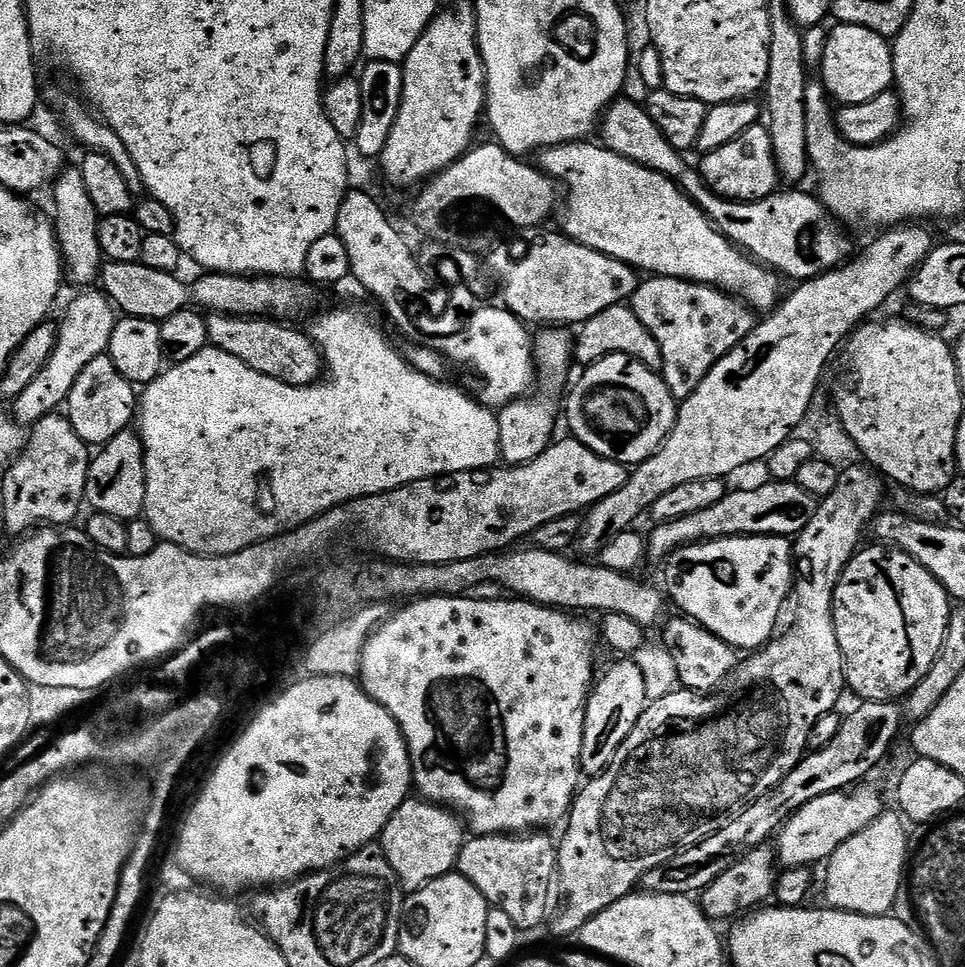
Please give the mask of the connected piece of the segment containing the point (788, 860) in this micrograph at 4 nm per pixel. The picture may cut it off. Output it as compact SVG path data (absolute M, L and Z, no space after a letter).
M856 786L849 792L831 792L822 798L814 798L814 802L793 812L778 832L779 863L784 868L816 866L819 860L827 861L847 839L870 826L885 811L886 804L880 801L880 796L874 789L864 787Z

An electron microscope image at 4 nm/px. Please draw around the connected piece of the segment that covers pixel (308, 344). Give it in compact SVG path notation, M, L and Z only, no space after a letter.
M214 312L207 317L208 342L214 349L225 352L225 357L235 363L244 364L263 376L280 380L290 386L315 384L321 379L326 365L320 349L312 342L307 331L287 328L287 323L276 318L257 318L254 316L228 316L224 312Z

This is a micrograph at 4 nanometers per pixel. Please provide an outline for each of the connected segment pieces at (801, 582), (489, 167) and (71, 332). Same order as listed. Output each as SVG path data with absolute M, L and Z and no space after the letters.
M851 466L841 471L838 486L834 486L831 494L823 497L817 503L814 518L810 518L808 525L800 532L799 536L795 537L794 556L798 561L798 587L794 592L796 621L793 622L792 628L786 629L785 632L783 629L779 635L769 640L763 648L744 658L748 660L741 659L723 688L708 695L702 692L673 690L662 699L651 701L648 707L644 709L642 718L638 718L634 730L630 730L630 738L626 738L626 742L622 742L618 754L614 754L610 766L599 776L591 777L579 789L576 799L572 801L572 811L566 817L568 833L562 838L559 837L556 850L558 891L555 893L554 907L550 912L550 925L552 924L554 935L575 937L580 928L586 926L586 922L593 920L602 910L614 906L614 902L618 902L623 896L629 895L639 885L640 879L650 870L654 870L654 866L662 866L666 862L670 862L670 858L674 858L679 852L685 852L690 846L710 838L710 834L722 830L722 826L729 824L734 817L745 812L755 800L762 798L771 788L780 784L782 778L786 774L790 774L790 770L794 770L796 763L804 759L809 751L808 739L814 730L814 722L818 722L818 718L822 718L822 714L833 711L837 707L836 703L839 702L840 695L846 692L844 659L842 658L842 650L838 646L838 634L836 633L834 614L832 613L836 587L846 570L846 566L861 547L862 541L860 539L863 538L864 531L867 528L869 531L870 525L881 511L880 503L886 500L886 492L884 496L885 481L871 467L858 467Z
M477 143L475 147L464 153L460 159L444 171L438 173L419 189L416 201L411 205L410 212L414 216L420 212L424 216L424 224L432 224L432 216L440 216L440 211L448 208L452 200L460 200L460 196L488 196L488 200L496 200L512 220L520 220L520 230L530 230L540 224L552 211L557 211L556 188L558 184L547 172L535 163L524 164L521 157L513 156L501 144Z
M84 290L68 304L64 312L64 321L59 321L56 333L54 354L46 366L38 372L34 382L22 390L22 394L14 401L14 419L21 426L37 424L42 418L53 415L63 409L68 402L70 390L74 390L74 382L78 382L78 374L94 362L94 358L105 355L110 346L110 334L114 334L114 326L118 319L117 309L103 291Z

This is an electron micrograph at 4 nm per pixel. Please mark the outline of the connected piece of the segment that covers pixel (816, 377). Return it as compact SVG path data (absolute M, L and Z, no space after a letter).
M905 222L899 226L889 227L860 257L849 259L847 262L840 265L838 268L832 268L828 272L816 276L813 280L806 280L795 285L796 288L792 293L785 295L783 299L777 303L776 307L771 312L767 313L753 328L752 333L740 343L734 350L730 350L730 354L726 354L719 362L710 370L710 374L706 374L706 378L702 378L702 382L698 382L698 390L694 390L694 394L690 394L690 398L679 401L678 411L676 413L676 421L670 430L670 434L666 438L664 446L650 457L646 462L635 465L634 471L629 475L628 481L622 486L622 490L618 490L614 494L610 494L606 498L602 498L591 508L587 509L586 515L582 520L582 531L578 537L578 548L584 552L592 552L598 554L606 546L606 542L613 540L618 534L629 531L633 527L632 524L640 515L645 515L646 510L651 509L654 502L658 502L658 498L662 498L662 494L674 490L674 486L682 486L682 482L694 482L698 478L728 478L731 472L736 472L739 468L744 468L747 464L752 464L755 460L760 462L767 461L772 452L778 450L780 446L792 439L796 431L795 428L803 422L808 416L808 411L812 408L812 399L816 396L816 387L820 384L820 379L824 376L824 367L828 364L828 359L836 352L836 347L843 345L845 341L851 337L852 333L865 323L896 291L903 289L911 280L913 272L919 268L920 264L931 254L934 241L932 241L932 232L920 222Z

